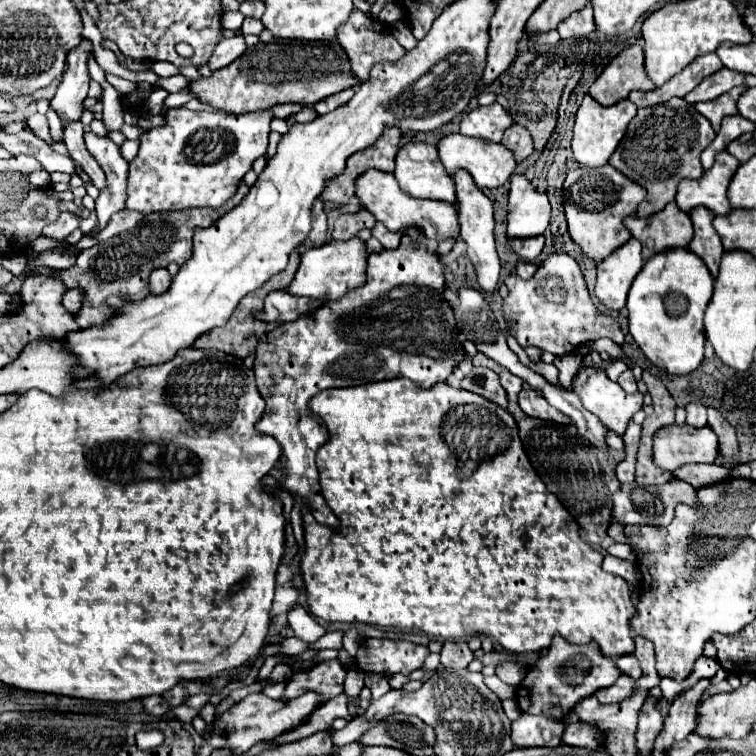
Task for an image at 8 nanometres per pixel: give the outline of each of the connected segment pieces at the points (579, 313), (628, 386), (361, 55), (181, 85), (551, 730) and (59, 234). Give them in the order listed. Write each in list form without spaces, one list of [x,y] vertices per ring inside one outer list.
[[[551,253],[531,279],[509,275],[505,279],[509,295],[503,299],[503,315],[511,335],[521,347],[533,345],[553,355],[569,355],[579,345],[609,337],[617,345],[623,345],[623,331],[617,319],[603,315],[591,301],[583,273],[577,261],[567,253]]]
[[[629,369],[619,375],[617,383],[619,383],[627,393],[635,393],[635,391],[637,391],[637,381],[635,381],[635,377],[633,377],[633,373],[631,373]]]
[[[353,9],[347,23],[343,23],[339,27],[337,39],[339,39],[339,45],[343,47],[343,51],[347,53],[349,63],[351,63],[351,71],[353,71],[355,79],[359,79],[359,83],[369,79],[369,71],[373,69],[375,63],[379,63],[379,61],[399,61],[405,55],[405,49],[397,43],[397,39],[391,35],[391,31],[385,23],[365,17],[359,9]]]
[[[177,74],[172,77],[163,78],[161,77],[156,84],[154,84],[154,89],[162,88],[166,90],[168,93],[176,93],[183,89],[187,88],[189,81],[185,76],[182,74]]]
[[[523,713],[511,725],[511,739],[515,747],[557,747],[561,745],[563,729],[561,721]]]
[[[61,213],[61,217],[59,217],[55,223],[49,223],[49,225],[41,231],[41,235],[43,235],[43,237],[51,237],[51,239],[55,239],[55,241],[61,241],[61,239],[65,239],[73,229],[77,229],[79,223],[81,223],[79,217],[73,217],[71,213]]]

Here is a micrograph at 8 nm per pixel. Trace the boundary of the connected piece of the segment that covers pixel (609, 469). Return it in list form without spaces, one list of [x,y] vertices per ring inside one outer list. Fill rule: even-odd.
[[[477,353],[473,357],[473,365],[489,367],[501,377],[501,385],[507,391],[507,399],[509,399],[507,409],[517,421],[519,437],[521,437],[521,443],[525,447],[525,453],[527,453],[531,465],[535,467],[535,471],[539,473],[541,481],[547,485],[547,489],[553,495],[557,495],[557,499],[567,507],[567,511],[579,521],[583,539],[587,543],[597,543],[597,539],[601,539],[605,535],[605,527],[607,527],[607,521],[605,521],[607,515],[603,515],[603,513],[611,513],[611,507],[613,507],[611,495],[621,487],[621,483],[615,477],[615,469],[623,461],[625,453],[621,453],[621,451],[611,453],[607,447],[597,447],[597,445],[589,443],[587,439],[583,439],[577,433],[575,425],[559,425],[559,423],[531,419],[529,415],[523,415],[523,411],[517,403],[519,391],[523,389],[521,387],[523,381],[519,377],[515,377],[513,373],[509,373],[499,363],[495,363],[493,359],[485,357],[483,353]]]

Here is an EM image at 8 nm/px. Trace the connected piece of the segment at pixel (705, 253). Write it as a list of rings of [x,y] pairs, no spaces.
[[[695,207],[695,211],[691,211],[691,221],[693,221],[693,227],[695,227],[695,237],[689,243],[689,249],[695,255],[699,255],[705,261],[707,269],[711,271],[711,275],[717,277],[719,261],[721,261],[721,255],[723,255],[723,245],[721,245],[719,233],[711,225],[713,217],[715,217],[715,213],[707,211],[705,207]]]

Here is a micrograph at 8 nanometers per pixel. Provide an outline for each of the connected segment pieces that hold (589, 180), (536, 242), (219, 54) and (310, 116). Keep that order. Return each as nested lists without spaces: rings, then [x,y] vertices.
[[[611,165],[597,169],[579,167],[567,173],[565,187],[565,215],[569,221],[571,239],[583,249],[583,253],[595,261],[603,261],[615,249],[629,241],[631,233],[623,227],[623,219],[637,211],[637,205],[645,199],[645,191],[639,183],[633,183]]]
[[[543,235],[537,237],[525,237],[525,239],[511,239],[511,249],[523,259],[523,261],[535,261],[543,249]]]
[[[235,35],[235,37],[231,37],[231,39],[223,39],[219,45],[217,45],[217,49],[215,49],[215,53],[211,55],[211,59],[209,59],[209,69],[211,71],[215,71],[215,69],[221,69],[221,67],[227,67],[229,63],[233,63],[239,55],[243,55],[243,51],[245,51],[245,41],[243,41],[243,37],[241,35]]]
[[[303,107],[297,115],[293,115],[293,117],[289,117],[289,121],[287,121],[287,125],[291,127],[293,123],[297,123],[297,121],[313,121],[317,117],[317,113],[315,113],[315,109],[313,107]]]

